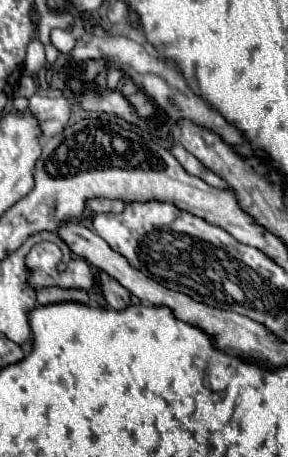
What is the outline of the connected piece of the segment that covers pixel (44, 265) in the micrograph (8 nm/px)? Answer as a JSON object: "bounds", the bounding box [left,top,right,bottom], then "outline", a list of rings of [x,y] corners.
{"bounds":[26,241,62,291],"outline":[[[42,241],[34,245],[28,253],[26,267],[28,267],[28,285],[34,291],[40,291],[38,287],[60,287],[60,273],[56,271],[56,265],[60,261],[62,253],[58,245],[50,241]]]}

